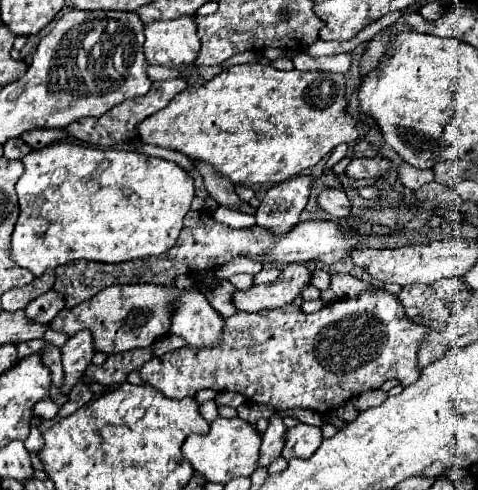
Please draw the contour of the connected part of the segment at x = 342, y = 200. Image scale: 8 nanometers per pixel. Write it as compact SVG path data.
M324 188L318 194L318 208L330 212L334 218L342 218L350 214L350 200L344 188Z

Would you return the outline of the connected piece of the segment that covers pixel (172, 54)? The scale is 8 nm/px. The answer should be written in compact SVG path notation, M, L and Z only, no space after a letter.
M194 16L174 20L154 20L144 26L144 54L150 64L182 66L194 64L200 50L198 26Z

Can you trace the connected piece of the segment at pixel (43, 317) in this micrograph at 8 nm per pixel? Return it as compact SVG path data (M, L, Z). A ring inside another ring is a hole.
M54 290L42 294L40 298L32 300L24 312L26 312L26 318L36 322L36 324L50 324L52 318L64 308L64 300L60 294L56 294Z

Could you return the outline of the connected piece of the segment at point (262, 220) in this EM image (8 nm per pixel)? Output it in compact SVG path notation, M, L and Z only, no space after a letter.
M300 174L286 182L274 184L262 204L256 210L256 222L274 232L284 232L300 222L300 212L304 210L312 190L312 176Z

